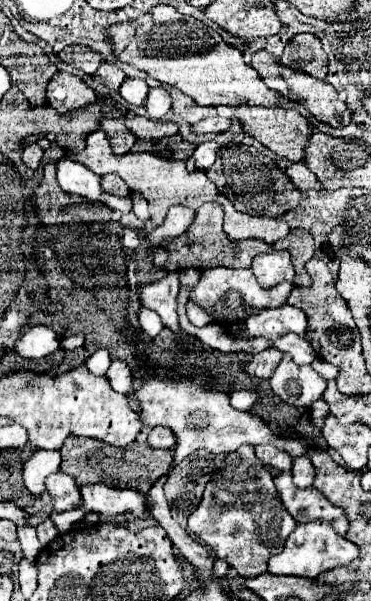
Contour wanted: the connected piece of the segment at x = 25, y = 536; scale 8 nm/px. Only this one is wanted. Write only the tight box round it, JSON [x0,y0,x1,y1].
[18,520,42,560]

